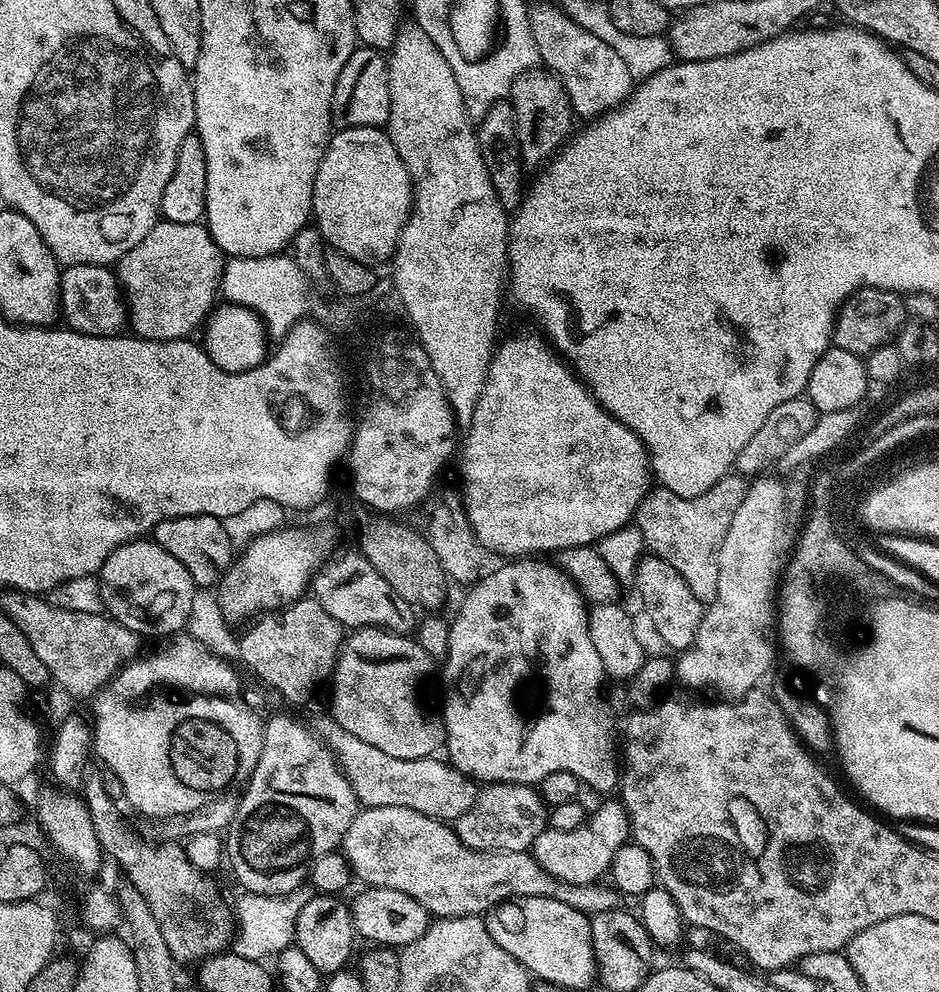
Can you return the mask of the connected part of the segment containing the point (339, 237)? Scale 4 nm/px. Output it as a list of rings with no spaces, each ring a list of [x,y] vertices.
[[[341,128],[333,131],[332,139],[328,141],[328,149],[324,151],[322,162],[318,166],[318,174],[314,178],[314,194],[312,195],[312,216],[315,227],[319,228],[321,236],[335,251],[346,254],[358,262],[376,266],[379,260],[391,261],[398,238],[402,234],[402,226],[406,226],[408,215],[412,213],[412,176],[406,170],[402,158],[398,158],[398,150],[394,150],[394,142],[390,142],[387,131],[379,128]]]

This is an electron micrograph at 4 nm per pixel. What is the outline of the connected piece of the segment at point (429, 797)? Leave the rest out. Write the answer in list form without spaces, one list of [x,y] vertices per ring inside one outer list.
[[[331,718],[321,722],[318,735],[335,756],[363,807],[406,806],[406,810],[418,810],[418,814],[426,814],[435,820],[455,822],[476,803],[477,781],[463,776],[443,759],[431,756],[421,760],[390,758],[390,754],[382,754],[382,750],[362,742],[362,738],[354,738],[354,734],[342,730],[342,726]]]

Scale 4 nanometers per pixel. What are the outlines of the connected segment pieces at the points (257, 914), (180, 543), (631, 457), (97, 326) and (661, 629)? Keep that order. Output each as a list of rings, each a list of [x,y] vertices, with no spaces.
[[[308,886],[295,888],[284,896],[263,896],[253,892],[240,894],[234,903],[234,939],[230,945],[231,951],[242,958],[268,962],[279,956],[282,950],[293,947],[298,914],[302,914],[302,906],[310,902],[312,895],[313,889]]]
[[[218,516],[170,518],[153,528],[150,536],[158,546],[162,546],[162,550],[174,554],[174,558],[178,558],[182,566],[186,566],[190,578],[200,590],[210,587],[211,584],[212,587],[219,585],[234,563],[234,545],[230,542],[230,534],[226,534],[223,519]]]
[[[524,336],[521,340],[508,340],[499,345],[492,353],[492,360],[488,364],[488,380],[484,383],[484,389],[482,390],[482,398],[478,398],[478,406],[474,409],[473,420],[470,425],[466,428],[466,433],[468,437],[463,437],[462,447],[458,452],[458,460],[460,456],[460,480],[464,483],[464,490],[462,489],[463,504],[465,512],[468,515],[470,526],[473,528],[473,532],[476,535],[477,542],[480,543],[484,550],[489,553],[497,552],[498,555],[504,556],[500,558],[528,558],[533,554],[548,554],[544,552],[549,552],[549,554],[555,554],[561,552],[564,548],[573,548],[574,546],[592,546],[597,543],[597,541],[603,539],[604,536],[614,534],[618,526],[624,524],[624,518],[633,519],[638,510],[638,506],[642,501],[644,501],[645,496],[648,495],[650,489],[654,484],[654,477],[652,475],[652,469],[648,463],[648,452],[644,448],[644,444],[640,441],[638,436],[634,434],[632,430],[626,426],[622,426],[622,422],[618,422],[618,418],[614,418],[607,410],[605,410],[599,402],[597,402],[593,397],[592,393],[589,392],[588,387],[584,385],[584,381],[572,371],[571,367],[557,353],[554,351],[551,343],[547,339],[539,338],[540,340],[535,340],[532,336]]]
[[[70,264],[60,273],[60,306],[67,327],[91,336],[115,336],[125,331],[128,310],[115,271],[103,264]]]
[[[648,554],[636,568],[634,586],[644,603],[644,612],[648,615],[653,630],[660,635],[661,642],[669,644],[670,647],[676,648],[675,650],[691,648],[704,617],[705,605],[701,604],[698,598],[694,598],[694,593],[690,591],[690,586],[686,586],[682,574],[678,574],[678,570],[670,566],[670,562]]]

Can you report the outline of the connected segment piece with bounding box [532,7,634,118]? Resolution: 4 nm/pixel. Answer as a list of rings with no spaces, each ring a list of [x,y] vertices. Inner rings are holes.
[[[545,7],[536,11],[532,18],[532,33],[539,63],[562,82],[577,117],[603,116],[612,108],[620,107],[632,95],[634,78],[628,63],[620,57],[618,50],[602,42],[602,38],[588,36],[587,32],[581,32],[575,24],[568,23],[564,15],[559,16]]]

